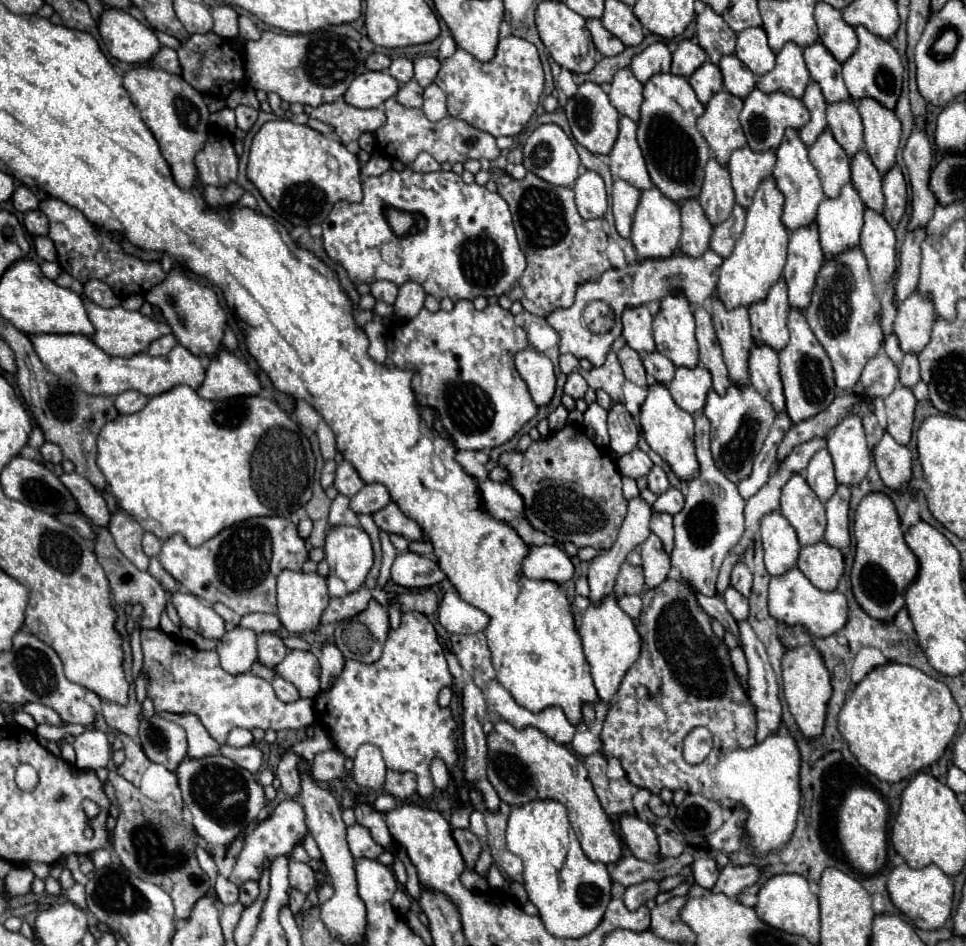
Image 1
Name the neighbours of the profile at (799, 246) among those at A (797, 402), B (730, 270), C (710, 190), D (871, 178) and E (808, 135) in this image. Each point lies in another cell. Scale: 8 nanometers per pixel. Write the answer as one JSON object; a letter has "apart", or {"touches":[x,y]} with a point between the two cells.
{"A":{"touches":[797,307]},"B":{"touches":[783,267]},"C":"apart","D":"apart","E":"apart"}

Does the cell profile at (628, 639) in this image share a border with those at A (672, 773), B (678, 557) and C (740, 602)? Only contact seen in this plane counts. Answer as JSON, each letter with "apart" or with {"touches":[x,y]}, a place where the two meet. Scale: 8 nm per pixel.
{"A":{"touches":[632,665]},"B":"apart","C":"apart"}

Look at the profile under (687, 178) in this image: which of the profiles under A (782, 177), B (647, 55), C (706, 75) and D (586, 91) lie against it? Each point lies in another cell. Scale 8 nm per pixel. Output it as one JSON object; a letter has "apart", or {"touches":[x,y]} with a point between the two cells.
{"A":"apart","B":{"touches":[656,73]},"C":{"touches":[695,92]},"D":"apart"}

